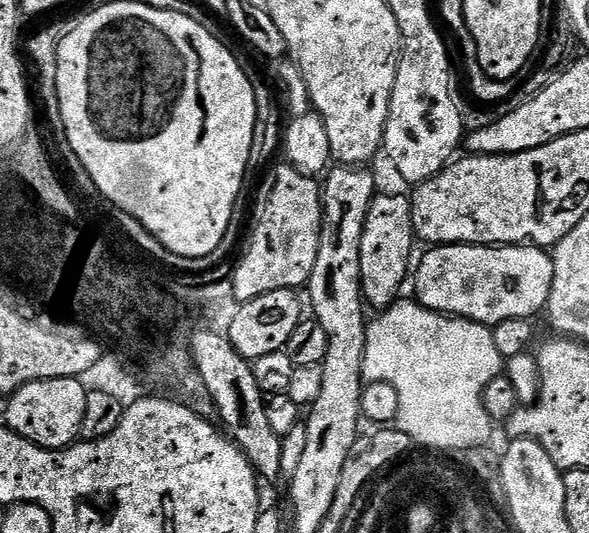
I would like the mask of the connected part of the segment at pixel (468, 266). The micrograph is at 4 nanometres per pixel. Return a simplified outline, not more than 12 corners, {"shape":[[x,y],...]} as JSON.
{"shape":[[528,244],[427,249],[423,303],[536,318],[554,262]]}

